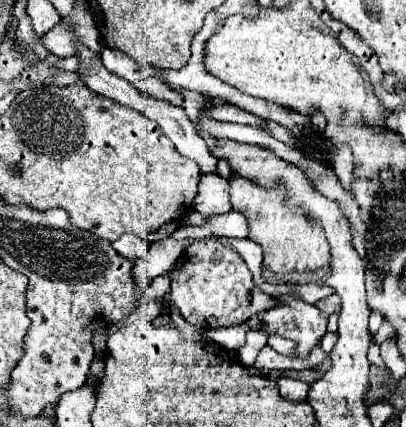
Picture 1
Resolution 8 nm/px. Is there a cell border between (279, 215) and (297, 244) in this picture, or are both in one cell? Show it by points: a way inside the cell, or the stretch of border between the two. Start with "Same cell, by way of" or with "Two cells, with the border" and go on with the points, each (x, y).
Same cell, by way of (288, 234)

